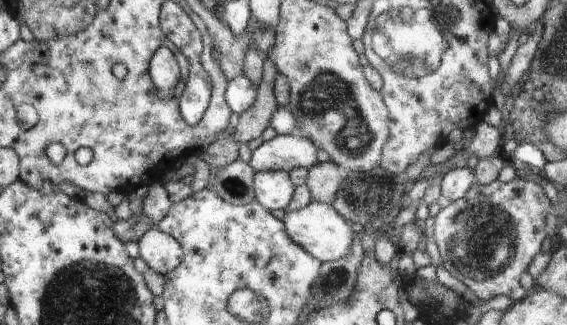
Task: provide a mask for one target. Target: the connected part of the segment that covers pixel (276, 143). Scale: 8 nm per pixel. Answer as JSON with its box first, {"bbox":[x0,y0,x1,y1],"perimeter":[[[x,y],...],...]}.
{"bbox":[249,135,317,172],"perimeter":[[[277,135],[264,141],[252,152],[249,164],[254,172],[287,171],[292,168],[309,170],[317,161],[317,147],[307,137]]]}

